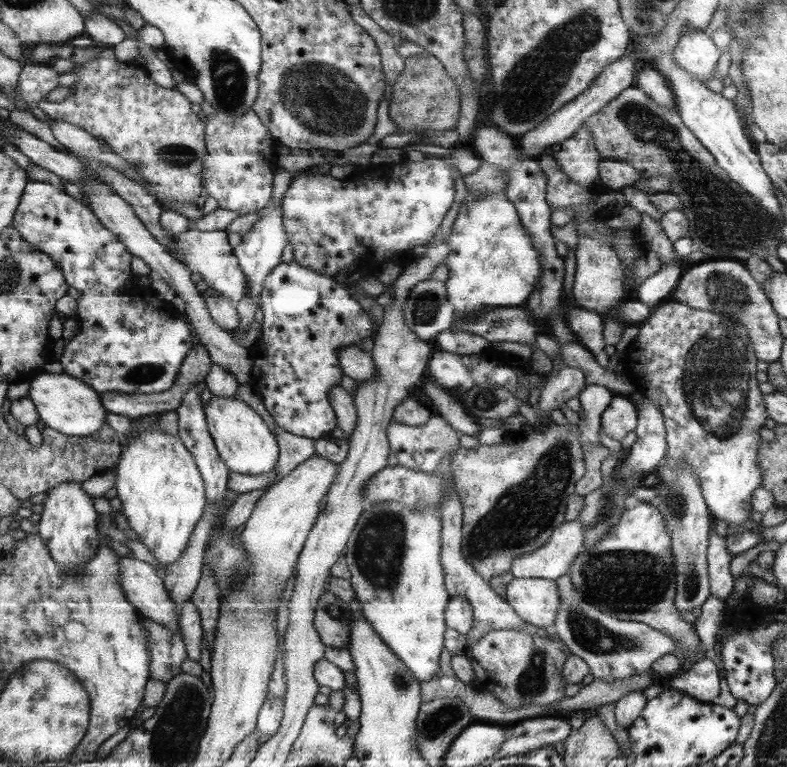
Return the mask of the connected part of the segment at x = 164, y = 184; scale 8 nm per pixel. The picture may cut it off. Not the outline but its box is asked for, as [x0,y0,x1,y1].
[37,50,208,206]

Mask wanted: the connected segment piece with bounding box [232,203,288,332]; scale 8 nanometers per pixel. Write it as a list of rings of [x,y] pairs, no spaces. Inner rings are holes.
[[[268,203],[264,210],[264,217],[254,223],[249,232],[243,234],[241,243],[233,249],[234,254],[238,257],[240,268],[244,272],[247,280],[247,290],[249,293],[237,303],[236,310],[238,311],[239,321],[237,327],[232,332],[247,332],[248,326],[254,322],[254,314],[258,310],[260,304],[260,295],[263,289],[266,277],[271,274],[282,260],[282,250],[288,246],[286,231],[282,224],[281,206],[276,207],[274,203]]]

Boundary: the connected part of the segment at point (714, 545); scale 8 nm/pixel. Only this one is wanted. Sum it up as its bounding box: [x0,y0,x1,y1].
[707,528,735,601]

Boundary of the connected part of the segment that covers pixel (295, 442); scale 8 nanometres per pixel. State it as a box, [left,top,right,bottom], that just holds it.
[274,425,316,485]

